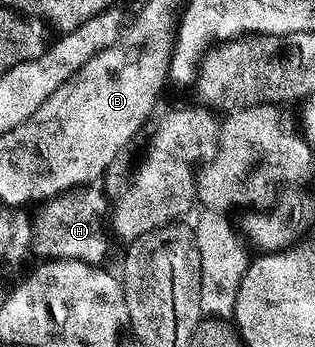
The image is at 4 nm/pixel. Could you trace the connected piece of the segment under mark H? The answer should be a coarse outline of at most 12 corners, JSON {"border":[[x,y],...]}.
{"border":[[96,185],[46,201],[33,225],[38,259],[100,267],[107,198]]}

